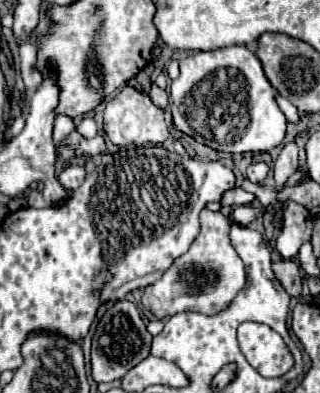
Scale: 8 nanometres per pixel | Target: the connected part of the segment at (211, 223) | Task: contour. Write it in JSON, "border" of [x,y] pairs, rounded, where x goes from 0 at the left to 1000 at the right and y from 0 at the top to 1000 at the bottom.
{"border":[[[631,532],[625,542],[625,598],[594,623],[588,644],[556,654],[544,674],[475,725],[450,735],[444,776],[475,791],[494,812],[513,812],[544,796],[569,791],[619,791],[638,802],[669,802],[713,781],[713,771],[738,756],[738,746],[763,730],[756,690],[763,669],[750,664],[744,644],[719,623],[713,583],[719,562],[688,537]]]}

